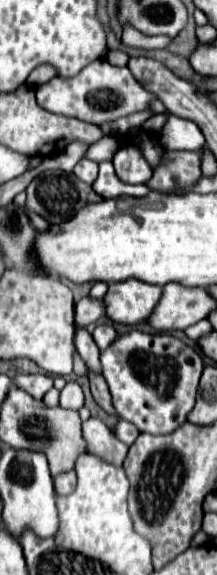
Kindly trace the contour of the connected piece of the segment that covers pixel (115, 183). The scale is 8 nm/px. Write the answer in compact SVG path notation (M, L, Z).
M110 160L100 162L100 174L94 182L94 190L102 198L118 198L121 196L144 197L152 192L152 188L146 184L130 185L124 184L116 172Z

